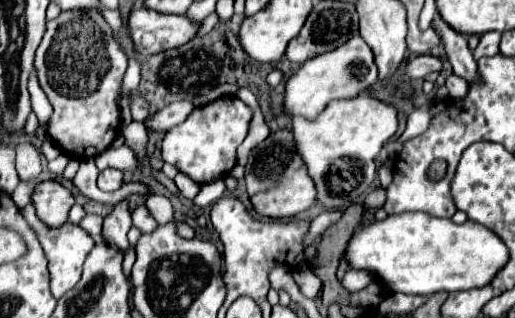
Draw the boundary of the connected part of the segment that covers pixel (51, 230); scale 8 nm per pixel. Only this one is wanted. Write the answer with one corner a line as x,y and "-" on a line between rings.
32,205
24,207
24,217
26,217
26,221
30,223
30,227
38,233
38,239
40,239
40,243
42,243
42,247
44,247
46,257
48,257
50,289
52,289
52,295
54,295
56,299
60,299
66,291
70,291
70,289
78,283
78,279
80,279
80,275
82,275
84,259
86,259
86,255
90,253
90,247
94,247
94,239
92,239
82,227
78,227
78,225
74,225
74,223
70,223
70,221
64,223
62,227
46,227
46,223
42,223
42,221
36,217

